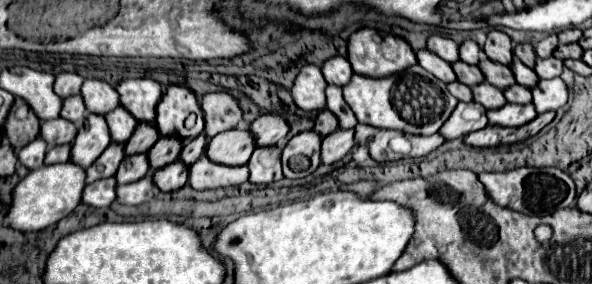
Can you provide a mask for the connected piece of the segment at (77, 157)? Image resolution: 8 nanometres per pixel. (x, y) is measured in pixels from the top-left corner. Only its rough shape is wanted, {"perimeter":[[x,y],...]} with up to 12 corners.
{"perimeter":[[88,116],[70,160],[88,168],[110,144],[102,116]]}

